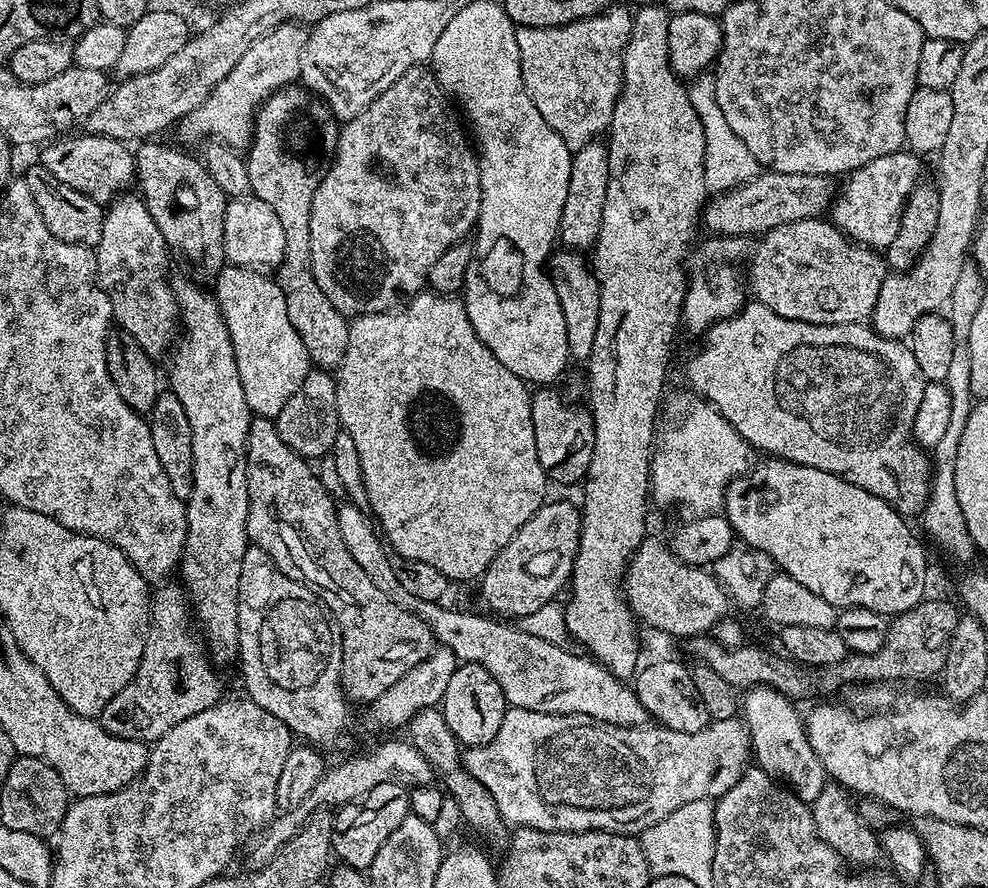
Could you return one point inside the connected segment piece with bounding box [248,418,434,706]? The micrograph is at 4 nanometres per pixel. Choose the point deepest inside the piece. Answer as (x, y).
(291, 516)

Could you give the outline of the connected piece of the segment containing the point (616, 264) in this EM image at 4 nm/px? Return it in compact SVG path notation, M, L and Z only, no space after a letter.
M659 3L648 4L645 8L635 9L632 17L632 29L628 35L628 41L624 47L624 87L620 90L620 96L614 106L614 114L610 131L606 136L608 145L608 165L610 166L610 186L606 186L606 210L602 210L602 226L594 245L596 251L596 264L594 271L596 281L600 287L600 309L598 310L598 330L594 334L592 351L587 353L588 360L588 396L592 399L590 411L592 421L596 427L594 434L594 458L590 462L590 470L583 481L584 504L582 503L582 523L580 526L580 552L576 555L576 561L572 567L570 592L572 597L566 603L568 629L571 637L585 644L587 651L593 660L603 668L611 670L614 676L621 678L635 677L640 660L640 636L636 633L638 621L632 615L622 587L624 574L628 570L628 561L633 554L645 543L644 523L648 520L648 504L650 505L650 461L654 451L654 437L657 435L656 411L660 408L660 395L664 392L664 375L668 372L668 355L672 352L672 339L676 336L676 327L682 324L684 310L684 294L686 291L686 257L693 247L692 239L696 236L696 227L702 224L702 213L710 193L706 186L706 170L704 169L704 151L706 150L706 138L702 130L702 122L694 110L694 106L688 97L688 88L685 81L676 75L676 71L670 66L668 57L668 21L669 9Z

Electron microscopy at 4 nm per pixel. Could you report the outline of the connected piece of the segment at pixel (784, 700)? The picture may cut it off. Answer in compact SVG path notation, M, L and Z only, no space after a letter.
M750 688L742 696L742 719L752 738L755 763L769 776L783 781L803 804L810 806L822 794L830 777L818 754L814 754L814 746L810 746L805 717L796 708L799 707L793 701L772 688Z

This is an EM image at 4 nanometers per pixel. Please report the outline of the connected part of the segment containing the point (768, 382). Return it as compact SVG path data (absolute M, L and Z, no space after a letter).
M745 303L739 312L725 320L718 320L707 332L703 333L700 349L688 360L688 380L692 383L691 391L707 400L713 408L719 410L722 418L734 426L736 433L753 449L762 448L764 453L773 457L789 460L792 464L810 466L818 470L826 470L835 476L841 476L854 486L866 490L870 494L880 496L887 504L892 505L905 518L919 517L925 509L932 490L933 461L929 453L910 437L914 432L914 417L918 414L918 406L922 406L924 385L926 383L918 358L911 347L903 339L891 340L867 323L859 324L811 324L801 320L791 320L767 308L765 304Z

